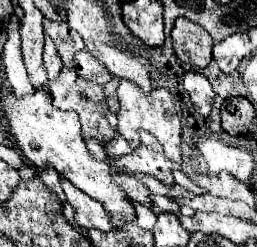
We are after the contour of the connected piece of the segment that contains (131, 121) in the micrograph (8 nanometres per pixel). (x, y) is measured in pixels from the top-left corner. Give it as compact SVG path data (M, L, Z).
M120 79L118 101L120 101L120 109L116 113L118 115L118 133L130 143L130 147L132 149L138 147L138 143L140 143L138 129L144 129L160 141L160 145L164 147L164 153L170 161L180 163L180 131L182 131L182 127L180 127L180 117L178 117L172 95L164 87L144 93L136 83Z

